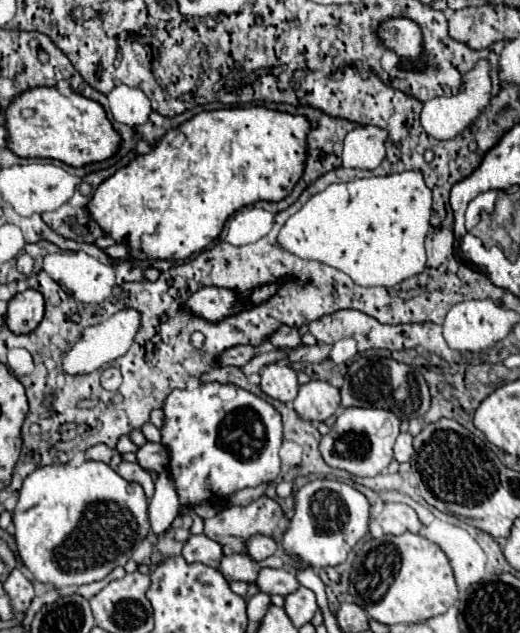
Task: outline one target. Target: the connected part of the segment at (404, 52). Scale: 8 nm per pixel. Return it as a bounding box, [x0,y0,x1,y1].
[378,19,422,59]

